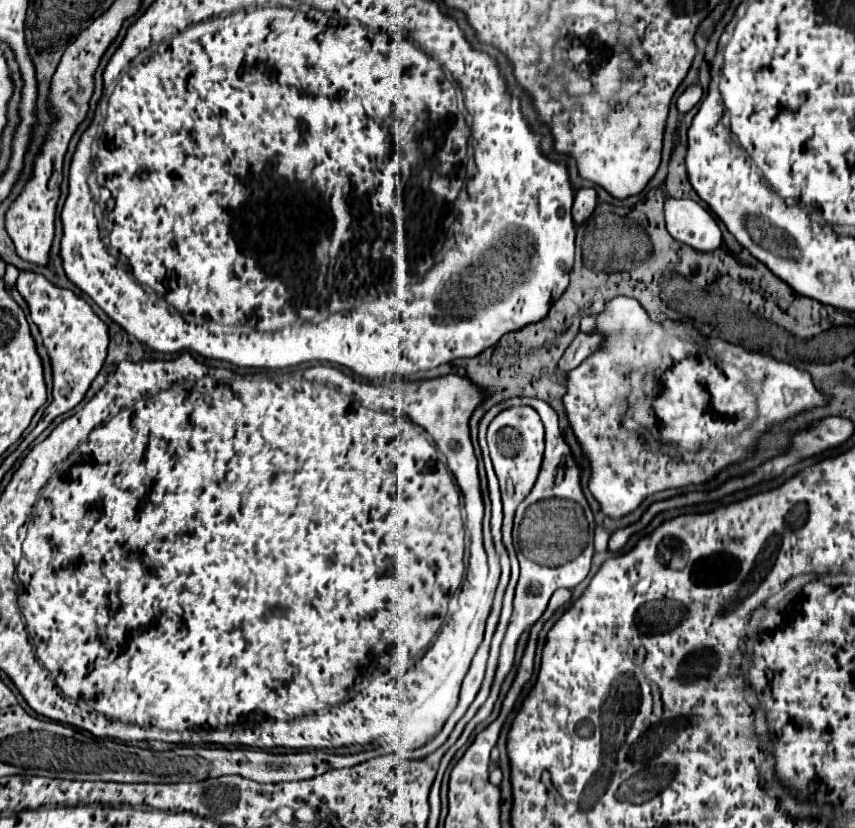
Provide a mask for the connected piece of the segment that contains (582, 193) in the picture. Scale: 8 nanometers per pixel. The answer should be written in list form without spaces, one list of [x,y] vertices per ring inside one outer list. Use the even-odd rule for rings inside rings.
[[[579,189],[575,193],[575,201],[573,201],[573,221],[577,225],[587,221],[591,217],[595,205],[597,205],[595,189]]]

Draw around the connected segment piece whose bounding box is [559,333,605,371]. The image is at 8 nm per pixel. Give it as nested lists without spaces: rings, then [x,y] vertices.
[[[579,333],[573,343],[567,347],[567,351],[563,353],[561,361],[559,361],[559,369],[561,371],[571,371],[575,367],[579,367],[593,351],[599,349],[599,345],[605,341],[605,337],[601,333]]]

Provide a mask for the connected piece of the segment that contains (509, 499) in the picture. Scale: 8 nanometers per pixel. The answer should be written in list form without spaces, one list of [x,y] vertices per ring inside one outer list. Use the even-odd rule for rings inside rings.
[[[525,405],[511,407],[511,409],[499,413],[491,421],[489,431],[487,431],[487,443],[489,443],[491,461],[493,461],[499,485],[501,485],[503,507],[505,507],[505,511],[509,511],[503,517],[503,537],[511,537],[513,513],[515,513],[517,505],[521,503],[521,499],[525,499],[525,495],[529,495],[529,491],[533,489],[533,483],[537,481],[537,475],[539,475],[539,469],[541,469],[543,449],[545,449],[543,423],[541,423],[535,409],[525,407]]]

